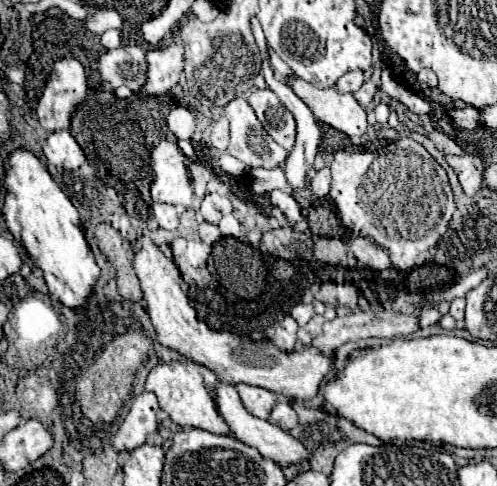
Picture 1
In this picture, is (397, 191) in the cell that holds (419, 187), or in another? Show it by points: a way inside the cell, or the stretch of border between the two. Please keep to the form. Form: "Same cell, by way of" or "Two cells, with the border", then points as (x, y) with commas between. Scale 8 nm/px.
Same cell, by way of (408, 185)

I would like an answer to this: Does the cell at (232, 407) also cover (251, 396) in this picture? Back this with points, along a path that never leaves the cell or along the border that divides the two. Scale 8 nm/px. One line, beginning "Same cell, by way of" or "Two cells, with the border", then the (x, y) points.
Two cells, with the border (236, 386), (236, 389), (238, 390), (238, 395), (240, 396), (240, 399), (242, 400), (244, 407), (252, 415), (255, 415), (260, 419), (268, 420)

